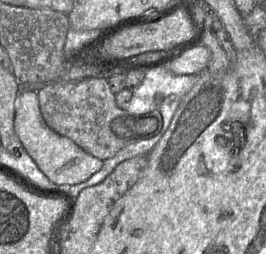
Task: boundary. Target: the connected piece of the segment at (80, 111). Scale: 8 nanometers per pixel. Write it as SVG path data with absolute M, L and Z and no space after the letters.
M90 77L77 82L55 81L43 86L37 94L40 112L47 126L102 161L113 157L125 146L146 138L146 134L140 134L143 130L141 118L118 107L107 78Z

